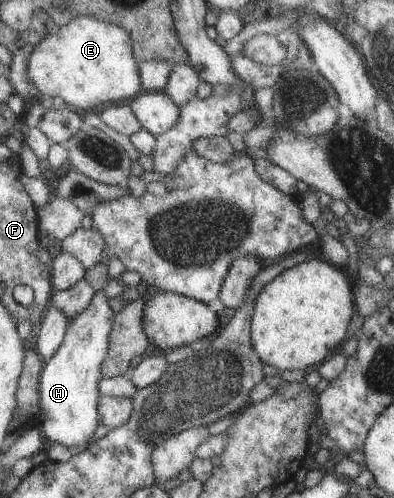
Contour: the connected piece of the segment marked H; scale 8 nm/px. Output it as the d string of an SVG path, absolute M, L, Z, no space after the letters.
M102 290L94 292L91 301L85 306L85 309L77 312L68 321L60 346L42 365L37 384L37 417L39 419L39 429L41 429L43 437L49 439L51 443L60 443L63 447L79 446L85 442L89 443L95 427L99 424L96 403L99 396L98 383L102 378L100 367L107 351L108 337L114 316L109 303L109 299L105 297Z

